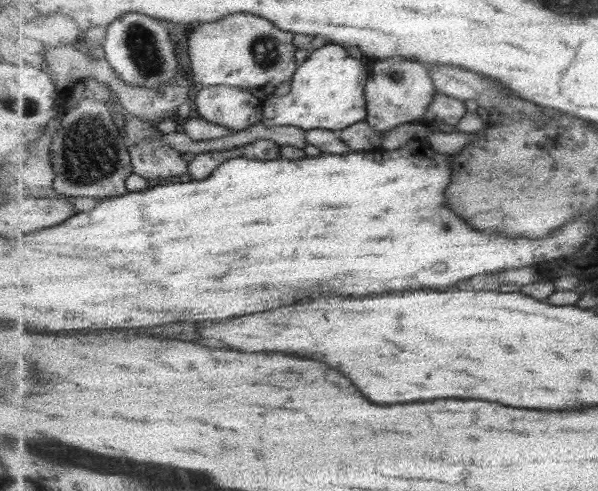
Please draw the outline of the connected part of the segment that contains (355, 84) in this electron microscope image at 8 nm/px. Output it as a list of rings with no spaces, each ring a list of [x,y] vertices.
[[[337,44],[323,45],[308,55],[298,70],[289,93],[281,97],[269,94],[264,99],[262,123],[265,126],[298,126],[306,131],[323,129],[340,132],[366,120],[369,72],[360,59],[350,55],[347,48]]]

